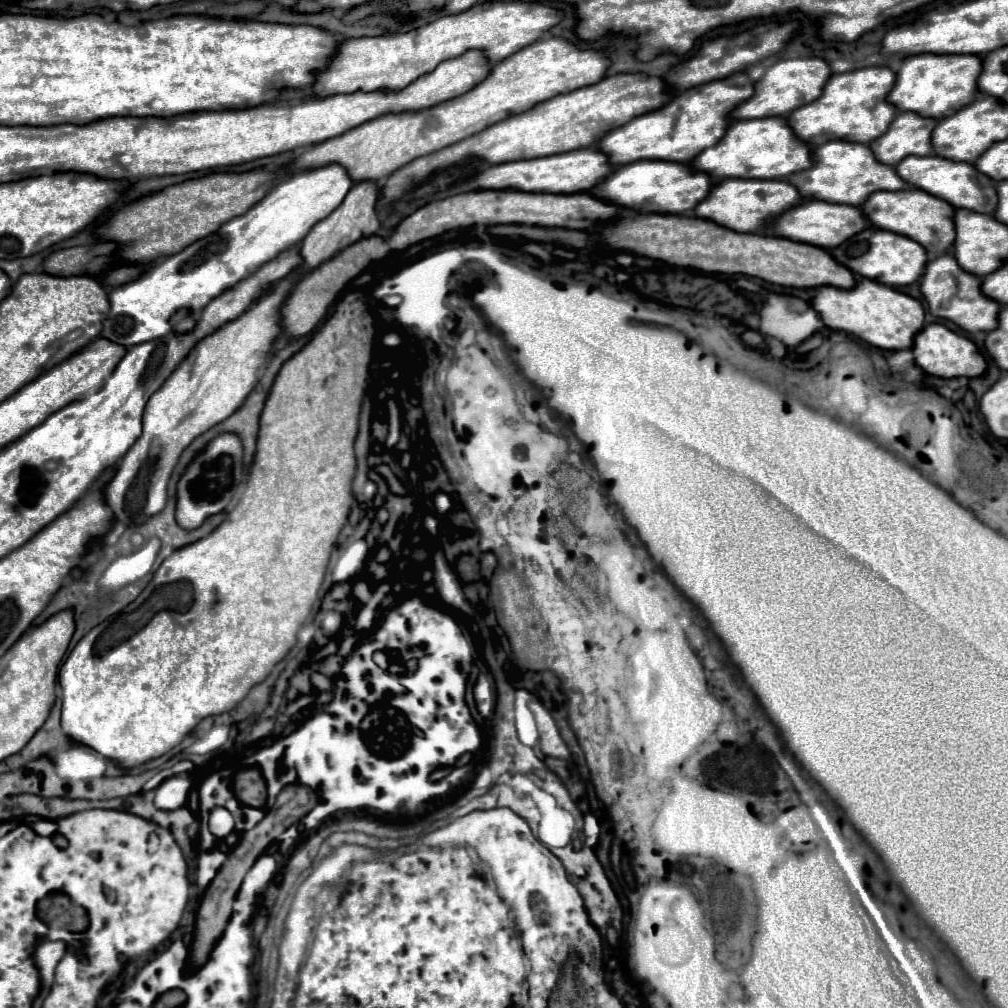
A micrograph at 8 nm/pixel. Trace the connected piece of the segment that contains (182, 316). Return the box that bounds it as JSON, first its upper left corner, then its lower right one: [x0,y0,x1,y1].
[170,310,196,336]

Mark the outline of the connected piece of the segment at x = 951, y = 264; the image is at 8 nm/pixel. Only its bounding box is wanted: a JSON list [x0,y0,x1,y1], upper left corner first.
[920,254,1000,332]

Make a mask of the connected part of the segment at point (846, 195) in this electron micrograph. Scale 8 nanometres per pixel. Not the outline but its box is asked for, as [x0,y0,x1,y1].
[786,140,906,206]

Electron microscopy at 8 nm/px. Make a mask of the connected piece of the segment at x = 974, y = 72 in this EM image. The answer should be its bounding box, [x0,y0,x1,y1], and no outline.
[886,56,980,120]

